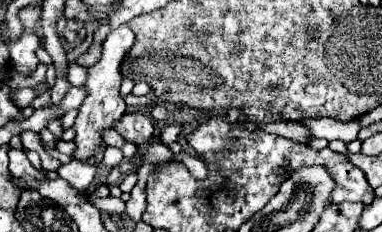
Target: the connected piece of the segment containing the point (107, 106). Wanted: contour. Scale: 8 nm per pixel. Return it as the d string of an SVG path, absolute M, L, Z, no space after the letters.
M121 25L119 29L113 29L105 43L103 43L103 55L101 59L87 69L87 81L85 81L85 89L87 89L87 97L83 99L77 119L75 119L75 145L77 149L73 151L71 159L77 161L87 161L91 157L95 157L95 153L101 149L103 141L101 141L101 131L107 127L113 127L113 123L125 113L127 105L119 95L119 87L121 87L121 61L127 55L127 51L131 49L131 43L135 43L135 33L127 27Z

